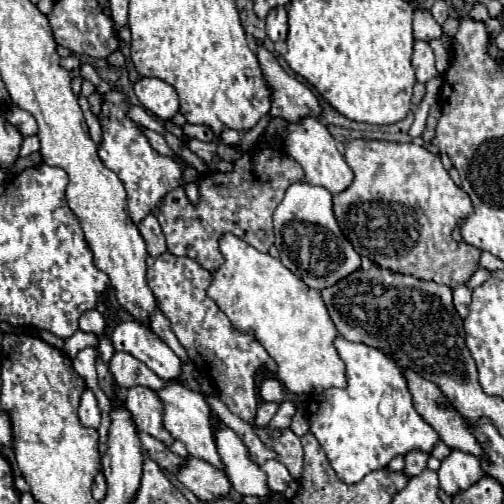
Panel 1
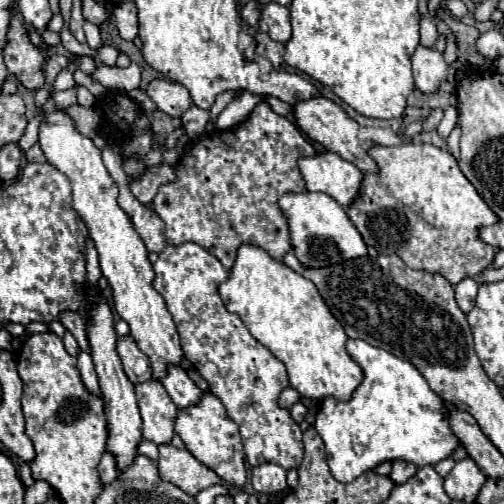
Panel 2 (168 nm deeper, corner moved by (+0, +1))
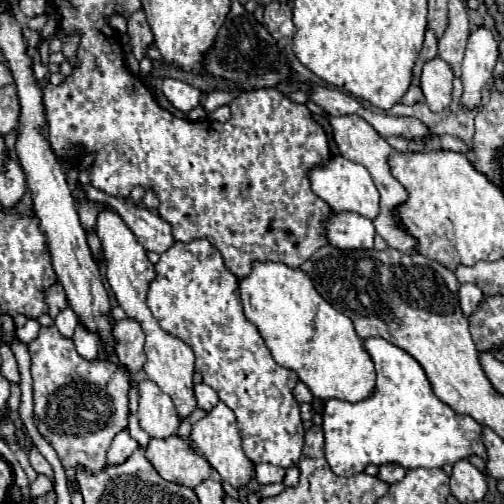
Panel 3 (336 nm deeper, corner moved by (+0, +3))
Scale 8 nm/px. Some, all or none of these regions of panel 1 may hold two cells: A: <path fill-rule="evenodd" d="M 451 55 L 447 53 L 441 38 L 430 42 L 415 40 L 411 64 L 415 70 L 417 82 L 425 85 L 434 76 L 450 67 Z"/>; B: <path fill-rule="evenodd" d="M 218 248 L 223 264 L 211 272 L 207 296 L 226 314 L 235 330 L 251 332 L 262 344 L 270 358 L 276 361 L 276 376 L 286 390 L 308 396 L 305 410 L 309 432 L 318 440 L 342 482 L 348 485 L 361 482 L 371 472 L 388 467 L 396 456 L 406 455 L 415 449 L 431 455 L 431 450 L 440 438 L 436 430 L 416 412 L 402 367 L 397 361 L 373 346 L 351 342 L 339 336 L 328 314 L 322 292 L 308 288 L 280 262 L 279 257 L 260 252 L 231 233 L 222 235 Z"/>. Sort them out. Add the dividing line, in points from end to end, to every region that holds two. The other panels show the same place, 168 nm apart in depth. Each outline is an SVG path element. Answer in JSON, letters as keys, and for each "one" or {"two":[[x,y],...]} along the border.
{"A":{"two":[[429,42],[429,47],[434,56],[434,66],[440,72]]},"B":{"two":[[337,334],[332,342],[343,362],[346,384],[343,387],[328,387],[308,396]]}}

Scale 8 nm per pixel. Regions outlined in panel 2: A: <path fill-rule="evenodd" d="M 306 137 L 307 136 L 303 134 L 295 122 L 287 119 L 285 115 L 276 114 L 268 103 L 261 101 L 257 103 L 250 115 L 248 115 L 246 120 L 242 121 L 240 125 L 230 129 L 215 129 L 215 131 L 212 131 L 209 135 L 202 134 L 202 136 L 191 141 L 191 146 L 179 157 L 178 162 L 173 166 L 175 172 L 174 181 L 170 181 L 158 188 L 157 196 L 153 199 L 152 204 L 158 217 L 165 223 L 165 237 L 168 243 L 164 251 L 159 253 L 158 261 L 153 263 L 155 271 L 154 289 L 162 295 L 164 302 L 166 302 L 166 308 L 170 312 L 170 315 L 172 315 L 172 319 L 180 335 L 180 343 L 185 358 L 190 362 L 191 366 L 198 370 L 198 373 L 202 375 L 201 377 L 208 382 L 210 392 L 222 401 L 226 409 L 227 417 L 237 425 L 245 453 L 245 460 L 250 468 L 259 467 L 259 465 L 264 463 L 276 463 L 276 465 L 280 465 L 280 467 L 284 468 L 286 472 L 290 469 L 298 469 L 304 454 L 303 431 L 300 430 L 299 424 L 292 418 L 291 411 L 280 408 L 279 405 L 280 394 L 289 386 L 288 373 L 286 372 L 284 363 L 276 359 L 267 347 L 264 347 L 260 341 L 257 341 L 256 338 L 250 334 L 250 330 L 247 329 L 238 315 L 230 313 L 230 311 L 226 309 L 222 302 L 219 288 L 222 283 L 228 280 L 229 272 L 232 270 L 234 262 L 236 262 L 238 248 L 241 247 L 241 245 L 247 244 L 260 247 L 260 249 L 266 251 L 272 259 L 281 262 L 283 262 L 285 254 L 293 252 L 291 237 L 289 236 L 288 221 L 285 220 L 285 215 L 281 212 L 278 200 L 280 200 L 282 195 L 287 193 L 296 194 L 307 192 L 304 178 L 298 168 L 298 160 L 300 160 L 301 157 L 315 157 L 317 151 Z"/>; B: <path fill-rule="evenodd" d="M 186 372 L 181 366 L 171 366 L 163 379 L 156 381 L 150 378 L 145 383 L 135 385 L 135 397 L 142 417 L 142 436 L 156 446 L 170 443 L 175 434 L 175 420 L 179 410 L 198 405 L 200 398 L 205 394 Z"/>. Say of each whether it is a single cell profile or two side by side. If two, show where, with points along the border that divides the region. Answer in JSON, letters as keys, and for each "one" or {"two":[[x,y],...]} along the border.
{"A":{"two":[[168,244],[195,242],[211,252],[229,271]]},"B":{"two":[[159,381],[168,395],[179,409]]}}

